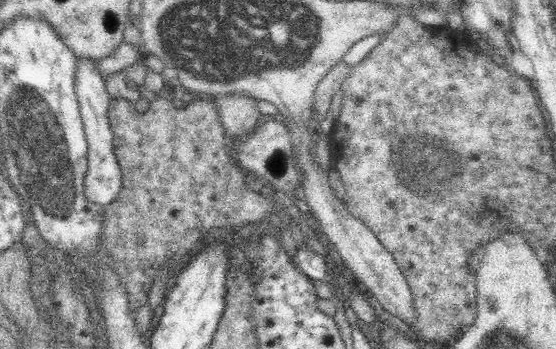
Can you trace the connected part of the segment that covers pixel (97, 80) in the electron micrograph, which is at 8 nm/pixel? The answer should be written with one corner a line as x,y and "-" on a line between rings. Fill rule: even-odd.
79,58
76,63
76,74
74,75
75,91
81,112
84,133
88,142
88,167
85,177
85,198
101,207
117,201
121,191
122,177
119,162
113,151
113,131
109,124
108,107
110,95
105,87
105,80
101,72
95,66
95,60

